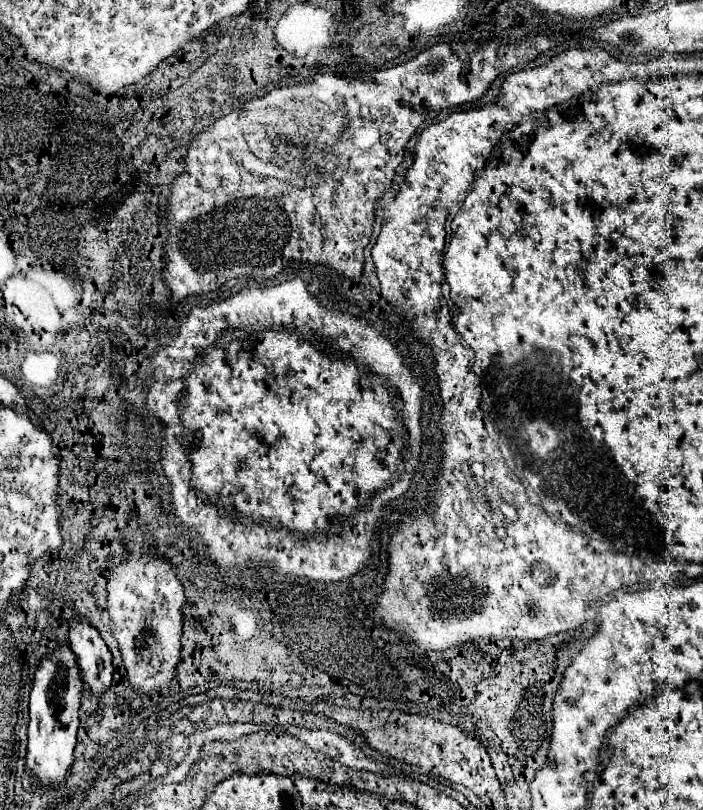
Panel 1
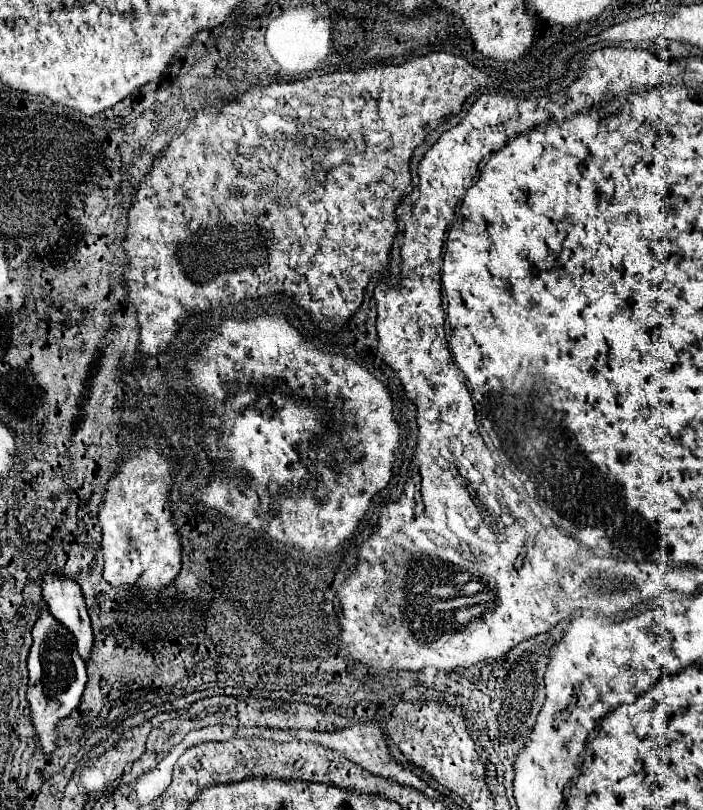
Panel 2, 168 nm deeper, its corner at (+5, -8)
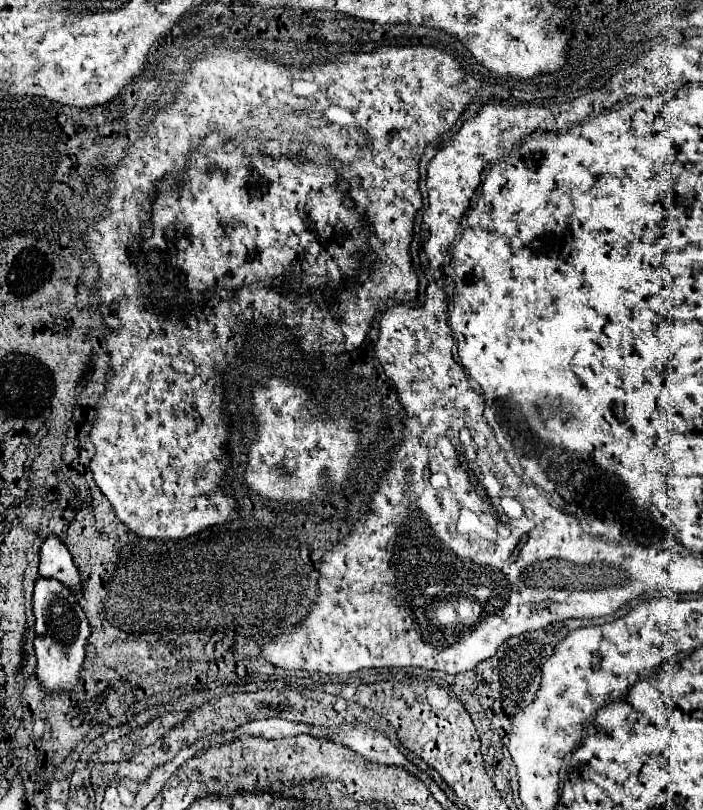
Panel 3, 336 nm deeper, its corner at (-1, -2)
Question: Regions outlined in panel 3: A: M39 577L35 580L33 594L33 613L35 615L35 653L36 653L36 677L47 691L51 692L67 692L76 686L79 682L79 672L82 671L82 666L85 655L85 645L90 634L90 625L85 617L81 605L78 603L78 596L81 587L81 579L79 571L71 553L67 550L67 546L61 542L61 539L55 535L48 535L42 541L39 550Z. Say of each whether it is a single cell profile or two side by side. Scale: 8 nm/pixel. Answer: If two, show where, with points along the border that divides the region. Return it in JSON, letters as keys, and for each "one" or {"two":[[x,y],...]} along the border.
{"A":{"two":[[39,576],[56,577],[76,595]]}}

